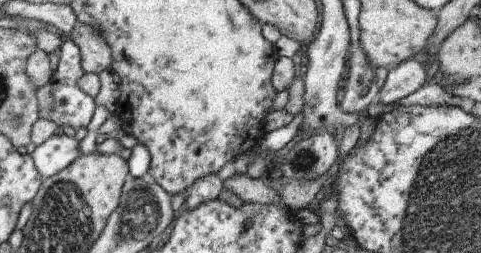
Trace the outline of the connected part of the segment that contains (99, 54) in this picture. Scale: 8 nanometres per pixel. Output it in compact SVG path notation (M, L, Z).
M78 22L73 27L68 38L72 39L81 50L81 69L88 73L99 75L108 66L112 66L110 47L99 31L95 31Z

